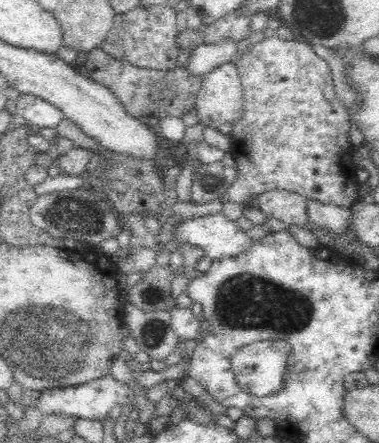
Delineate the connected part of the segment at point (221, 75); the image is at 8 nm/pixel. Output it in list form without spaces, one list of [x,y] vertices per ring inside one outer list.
[[[234,61],[223,63],[202,77],[196,110],[205,127],[231,135],[235,121],[243,115],[243,88]]]

